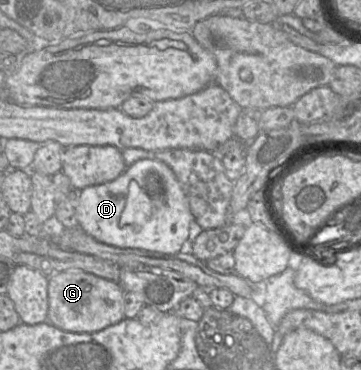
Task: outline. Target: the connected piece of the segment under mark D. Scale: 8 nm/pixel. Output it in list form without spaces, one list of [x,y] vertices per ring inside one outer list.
[[[155,159],[138,160],[115,180],[82,189],[76,218],[78,226],[98,242],[162,254],[181,251],[193,220],[174,172]]]

